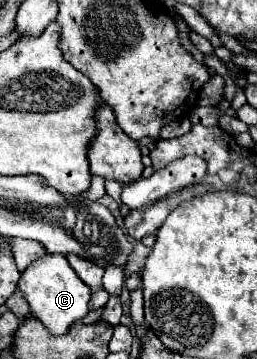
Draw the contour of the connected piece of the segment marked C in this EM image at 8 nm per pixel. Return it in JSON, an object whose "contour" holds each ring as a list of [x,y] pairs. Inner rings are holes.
{"contour":[[[45,255],[37,261],[33,261],[23,273],[17,283],[17,287],[23,291],[31,313],[41,319],[41,323],[53,333],[53,335],[63,335],[67,329],[83,319],[89,313],[89,299],[91,291],[77,279],[77,273],[69,267],[65,255]]]}

